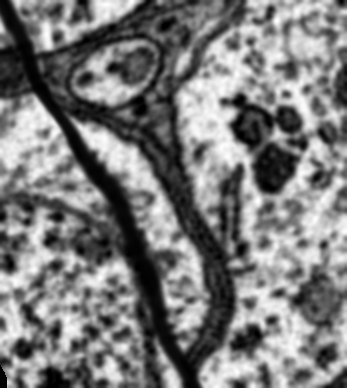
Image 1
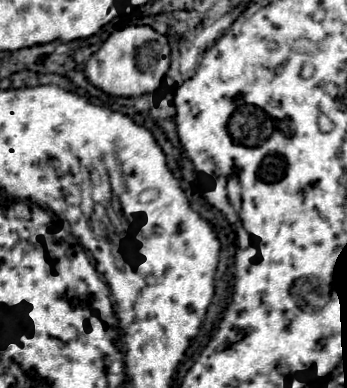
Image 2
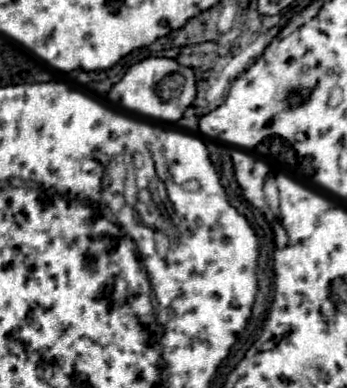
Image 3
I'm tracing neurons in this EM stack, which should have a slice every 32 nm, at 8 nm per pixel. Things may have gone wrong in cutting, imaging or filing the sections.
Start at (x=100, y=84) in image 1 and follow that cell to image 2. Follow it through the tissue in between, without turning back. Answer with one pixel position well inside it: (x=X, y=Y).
(x=134, y=60)

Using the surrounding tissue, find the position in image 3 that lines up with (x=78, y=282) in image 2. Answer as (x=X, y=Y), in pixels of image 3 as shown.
(x=116, y=278)

